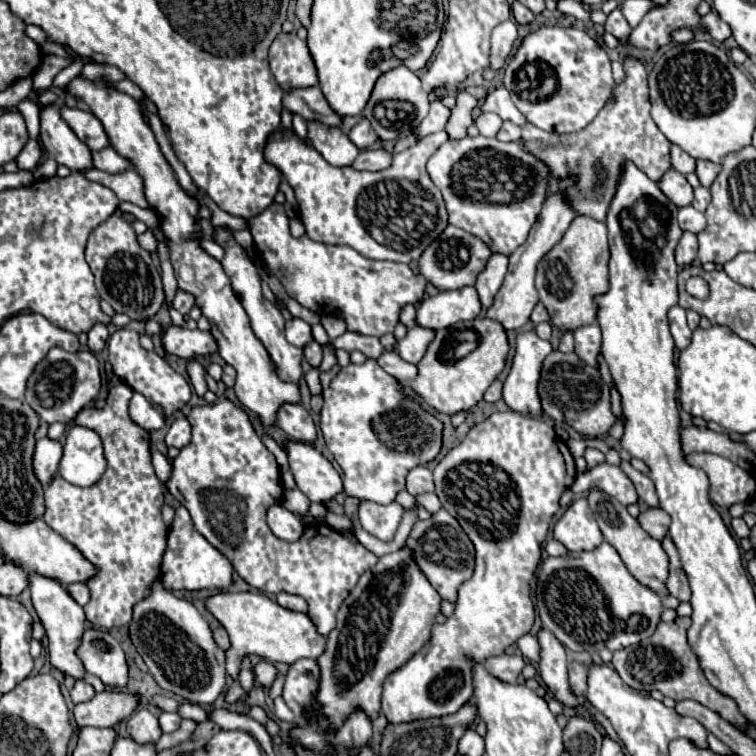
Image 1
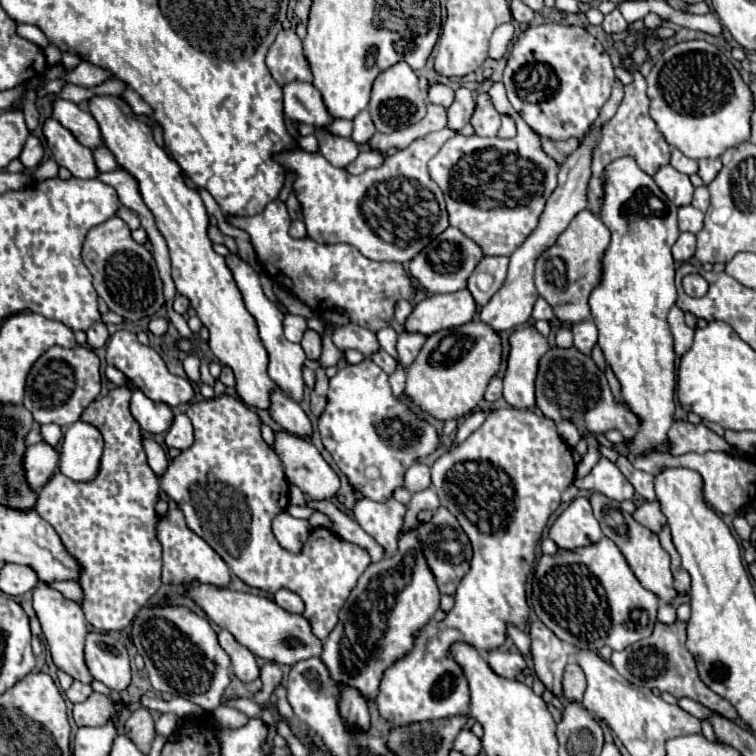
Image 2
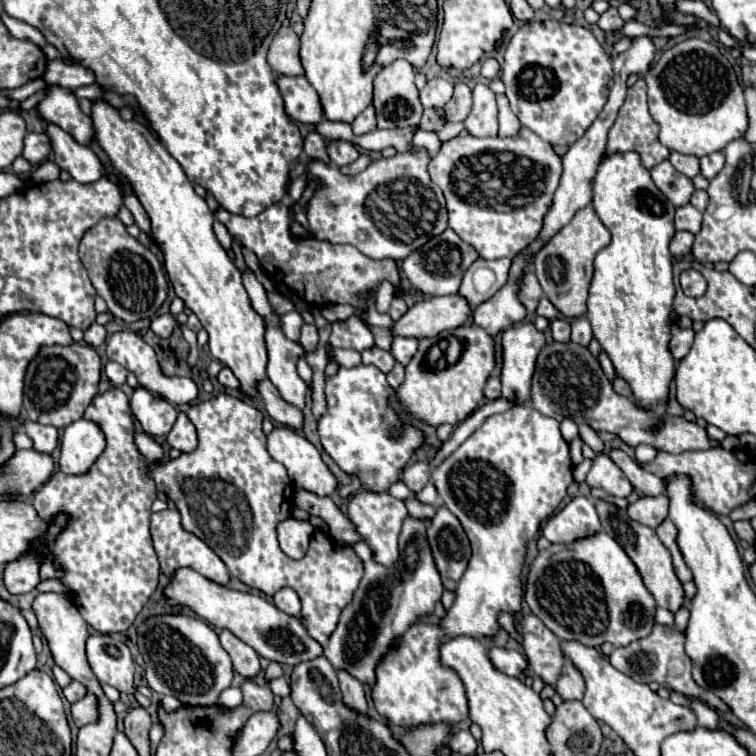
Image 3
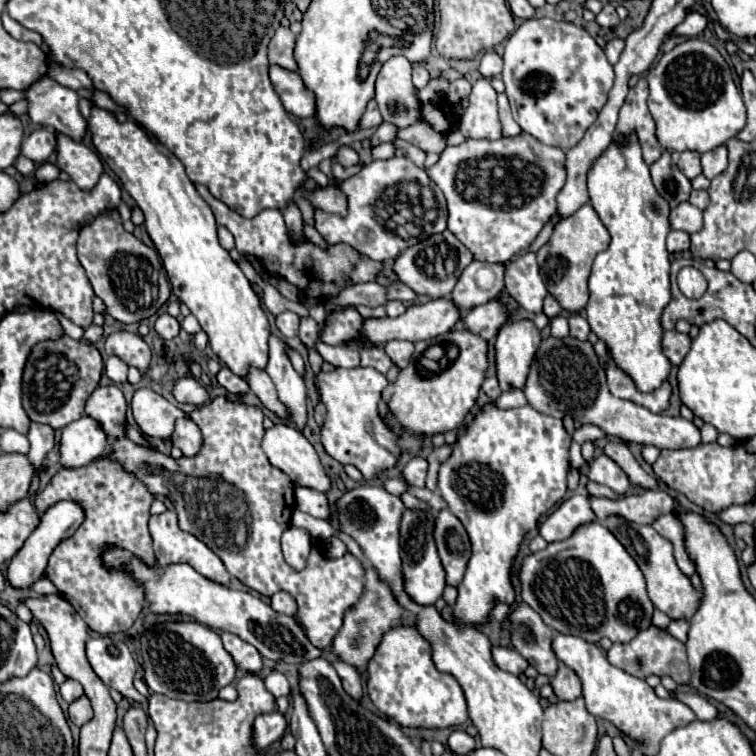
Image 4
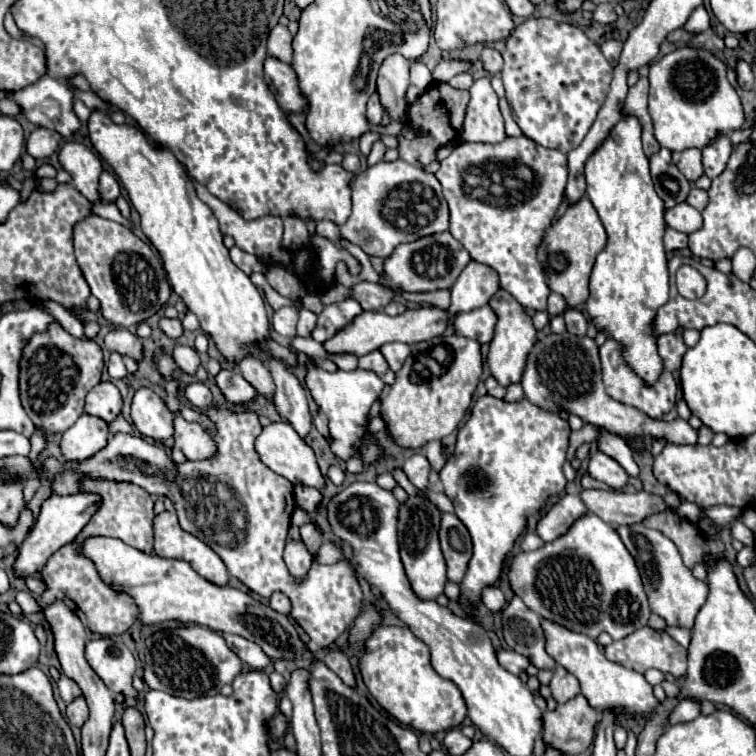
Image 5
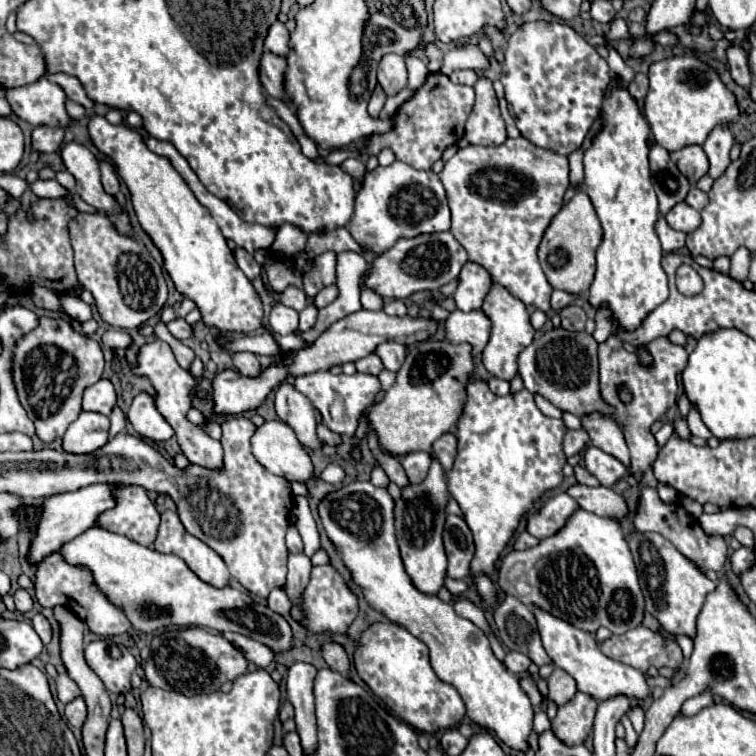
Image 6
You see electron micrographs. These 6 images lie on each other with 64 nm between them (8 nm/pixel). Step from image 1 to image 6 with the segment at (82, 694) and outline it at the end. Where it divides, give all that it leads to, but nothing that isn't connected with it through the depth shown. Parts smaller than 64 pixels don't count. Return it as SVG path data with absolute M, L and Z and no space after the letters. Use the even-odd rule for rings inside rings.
M60 674L58 680L56 680L56 690L58 690L58 698L68 704L72 702L74 698L80 696L80 688L76 686L76 682L68 676L68 674Z

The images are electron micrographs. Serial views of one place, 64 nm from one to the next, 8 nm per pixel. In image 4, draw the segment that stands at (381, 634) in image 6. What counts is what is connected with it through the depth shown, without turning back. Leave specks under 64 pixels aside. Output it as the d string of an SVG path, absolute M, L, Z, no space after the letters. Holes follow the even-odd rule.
M414 626L392 628L384 634L368 664L368 694L374 706L400 726L450 728L468 720L466 698L458 680L452 674L436 670L430 642Z

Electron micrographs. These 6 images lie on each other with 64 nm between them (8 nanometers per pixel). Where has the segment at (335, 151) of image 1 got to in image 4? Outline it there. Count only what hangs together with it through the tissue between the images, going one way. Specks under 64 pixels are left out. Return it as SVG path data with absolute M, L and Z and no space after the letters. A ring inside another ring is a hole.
M340 146L338 148L338 152L334 154L334 158L344 166L344 168L348 168L348 166L354 166L354 164L358 164L358 154L352 150L352 148L348 148L348 146Z

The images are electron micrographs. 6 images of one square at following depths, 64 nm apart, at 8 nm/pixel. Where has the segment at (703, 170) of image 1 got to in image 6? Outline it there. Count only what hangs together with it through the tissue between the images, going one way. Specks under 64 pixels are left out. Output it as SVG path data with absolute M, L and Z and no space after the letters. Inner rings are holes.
M716 126L708 140L702 144L706 156L708 156L708 176L718 178L730 164L730 148L734 144L734 138L726 126Z

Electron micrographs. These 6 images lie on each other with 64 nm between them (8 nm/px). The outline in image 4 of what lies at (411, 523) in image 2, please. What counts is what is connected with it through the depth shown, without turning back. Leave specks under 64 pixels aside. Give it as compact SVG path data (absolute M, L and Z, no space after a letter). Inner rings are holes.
M442 444L438 450L434 450L428 456L428 480L426 480L426 488L428 490L436 492L436 474L438 474L438 468L452 454L452 448L454 448L454 444Z

